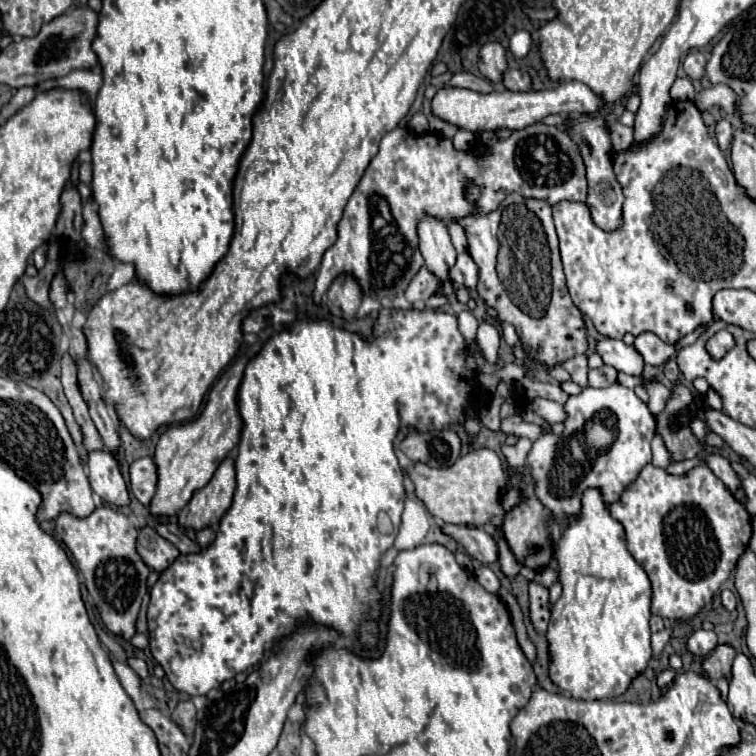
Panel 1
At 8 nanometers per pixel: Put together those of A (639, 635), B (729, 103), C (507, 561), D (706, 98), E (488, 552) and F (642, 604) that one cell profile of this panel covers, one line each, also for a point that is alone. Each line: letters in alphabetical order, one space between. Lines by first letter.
A F
B D
C
E

